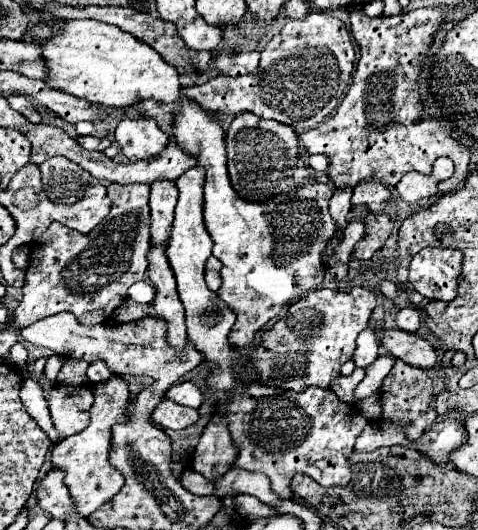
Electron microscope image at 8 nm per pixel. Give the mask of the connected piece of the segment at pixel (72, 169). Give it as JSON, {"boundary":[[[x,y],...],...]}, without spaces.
{"boundary":[[[52,157],[40,165],[44,191],[50,201],[74,205],[90,185],[90,173],[66,157]]]}

